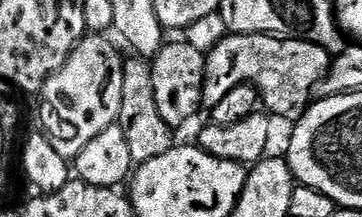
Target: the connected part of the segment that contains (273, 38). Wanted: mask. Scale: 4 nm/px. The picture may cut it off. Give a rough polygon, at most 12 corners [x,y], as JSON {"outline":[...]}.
{"outline":[[227,34],[205,56],[201,104],[254,87],[295,121],[333,56],[305,39]]}

